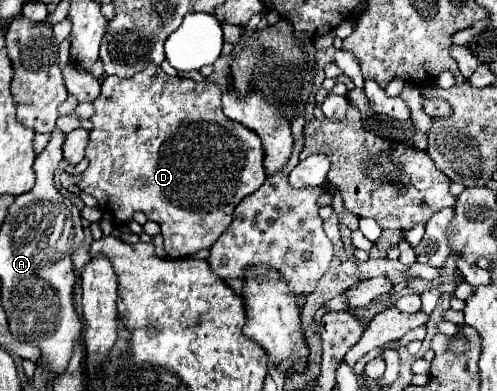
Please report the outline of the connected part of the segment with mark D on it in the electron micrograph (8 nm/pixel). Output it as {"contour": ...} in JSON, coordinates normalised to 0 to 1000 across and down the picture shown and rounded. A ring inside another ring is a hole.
{"contour":[[[300,166],[296,176],[288,176],[280,192],[264,197],[264,202],[211,197],[211,207],[203,212],[203,243],[187,263],[187,274],[191,274],[191,294],[183,299],[187,335],[183,335],[183,361],[179,361],[179,371],[171,381],[171,402],[179,407],[179,427],[175,427],[175,437],[167,437],[167,448],[163,448],[155,473],[171,494],[187,499],[199,514],[199,535],[223,540],[231,565],[239,565],[239,570],[260,565],[272,540],[288,540],[300,565],[320,570],[324,601],[328,601],[328,632],[332,632],[336,657],[344,657],[344,662],[384,657],[396,642],[425,632],[441,611],[441,601],[461,581],[461,570],[469,565],[473,529],[497,499],[505,499],[513,488],[513,478],[529,473],[533,437],[529,437],[529,381],[525,381],[521,350],[505,330],[481,320],[481,315],[473,315],[473,309],[465,309],[465,304],[457,304],[449,294],[449,279],[445,279],[445,228],[433,212],[425,212],[425,207],[396,212],[396,207],[388,207],[380,197],[340,197],[324,171],[304,171]]]}

